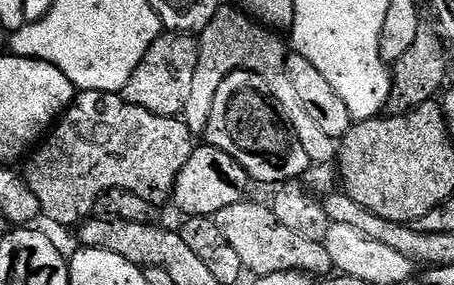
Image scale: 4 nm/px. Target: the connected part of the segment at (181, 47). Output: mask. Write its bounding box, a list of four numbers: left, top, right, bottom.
[120,33,199,116]

